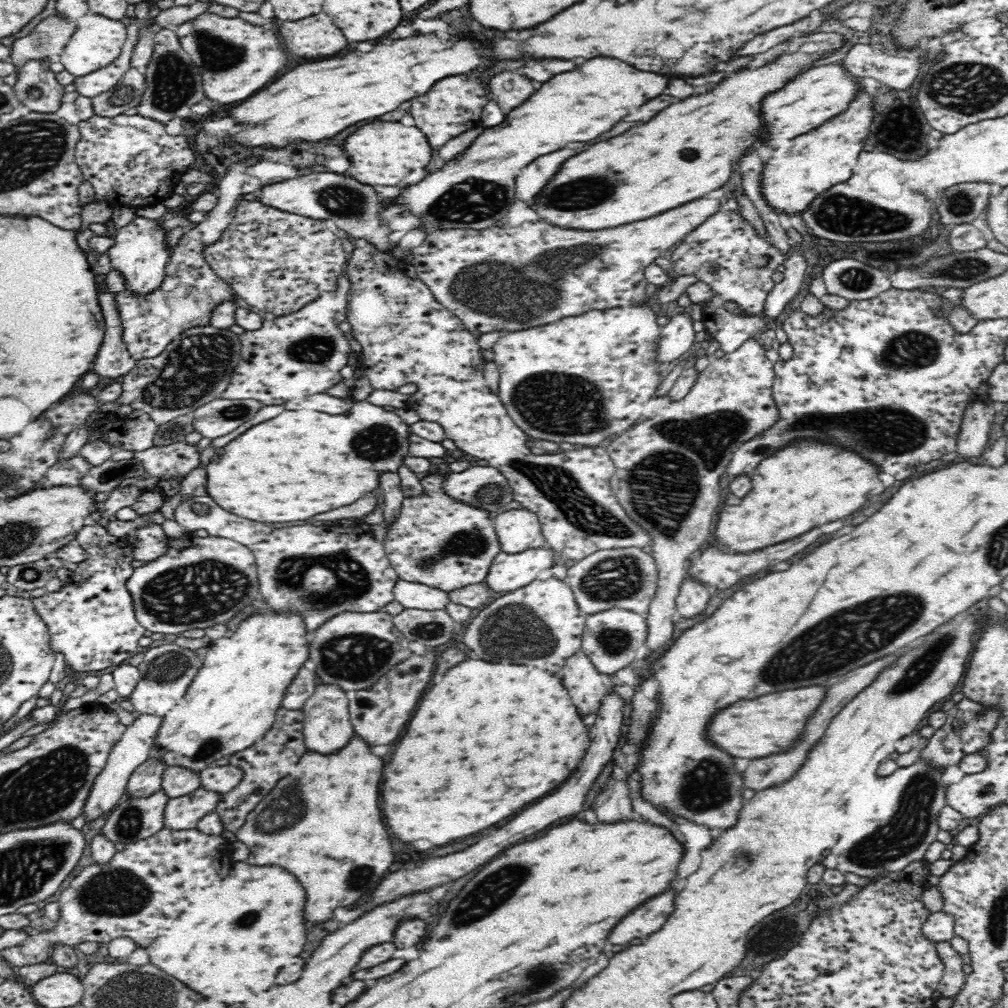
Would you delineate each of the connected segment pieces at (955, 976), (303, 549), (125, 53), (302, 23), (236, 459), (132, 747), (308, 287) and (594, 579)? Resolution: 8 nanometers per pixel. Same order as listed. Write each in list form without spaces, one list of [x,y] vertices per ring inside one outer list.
[[[940,941],[936,944],[936,953],[944,963],[944,974],[939,984],[939,997],[956,996],[966,982],[964,975],[964,958],[954,948],[950,941]]]
[[[290,526],[278,528],[267,534],[268,540],[251,545],[254,553],[259,578],[261,598],[270,604],[274,613],[298,613],[304,620],[307,632],[320,628],[346,611],[373,613],[395,600],[393,588],[399,576],[387,557],[383,543],[380,543],[370,532],[336,532],[324,530],[320,526]]]
[[[131,24],[127,26],[127,39],[122,47],[120,56],[111,62],[108,66],[95,70],[86,76],[75,77],[74,86],[76,86],[76,92],[78,94],[94,98],[106,90],[110,90],[113,86],[116,86],[125,72],[128,72],[130,66],[130,57],[134,50],[135,44],[138,42],[139,24]]]
[[[324,12],[303,18],[286,21],[278,28],[284,46],[300,56],[300,58],[316,58],[316,56],[332,56],[346,48],[346,38],[334,26],[332,18]]]
[[[353,400],[351,409],[348,414],[344,416],[332,416],[332,414],[324,414],[324,412],[310,412],[310,410],[285,410],[282,414],[278,414],[276,418],[272,420],[266,420],[262,424],[256,424],[252,428],[248,428],[244,434],[240,434],[238,438],[234,438],[232,442],[228,442],[224,448],[219,448],[218,454],[212,458],[207,465],[207,480],[206,480],[206,492],[207,495],[218,504],[222,506],[224,510],[232,512],[232,514],[238,514],[242,518],[248,518],[248,520],[256,520],[256,522],[294,522],[294,520],[304,520],[304,518],[312,518],[316,514],[322,514],[322,512],[328,512],[328,510],[334,510],[334,508],[340,508],[340,506],[348,506],[352,504],[354,500],[362,498],[364,492],[370,492],[374,490],[379,484],[379,474],[384,471],[392,471],[397,473],[399,466],[403,465],[403,458],[409,455],[409,442],[408,437],[411,433],[409,424],[396,413],[388,411],[383,407],[376,406],[368,401],[356,401]]]
[[[137,714],[135,720],[122,733],[120,740],[110,750],[110,755],[106,767],[102,769],[94,779],[92,788],[84,802],[82,814],[86,817],[87,822],[93,821],[100,815],[112,810],[126,795],[126,786],[131,773],[154,756],[154,738],[158,734],[162,717],[152,714]]]
[[[246,200],[238,202],[234,214],[223,235],[203,248],[203,255],[214,273],[224,279],[233,292],[244,298],[258,313],[276,318],[290,316],[302,310],[308,302],[314,302],[316,298],[336,290],[348,260],[340,243],[340,230],[334,221],[316,220],[274,209],[259,201]]]
[[[641,548],[598,550],[567,568],[566,581],[586,615],[618,607],[646,616],[658,588],[658,569],[654,557]]]

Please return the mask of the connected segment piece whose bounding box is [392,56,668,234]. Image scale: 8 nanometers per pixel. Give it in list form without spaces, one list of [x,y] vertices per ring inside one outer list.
[[[600,56],[586,60],[576,70],[554,76],[552,80],[542,84],[542,88],[536,94],[532,94],[528,102],[512,110],[502,124],[484,128],[482,134],[472,142],[472,146],[468,146],[460,156],[448,160],[440,170],[428,174],[422,182],[408,186],[400,196],[392,200],[392,204],[404,204],[408,214],[420,216],[420,225],[417,228],[422,228],[426,234],[436,230],[484,230],[488,226],[494,226],[506,216],[516,200],[514,182],[518,170],[528,166],[538,156],[560,150],[570,142],[588,142],[598,138],[600,134],[612,130],[616,122],[620,122],[632,110],[642,106],[646,100],[660,96],[666,86],[666,76],[636,70],[616,58]]]

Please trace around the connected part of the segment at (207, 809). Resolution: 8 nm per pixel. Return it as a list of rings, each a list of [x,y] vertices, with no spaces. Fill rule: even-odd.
[[[197,788],[190,794],[169,799],[164,812],[164,827],[172,830],[196,828],[198,821],[215,810],[220,793]]]

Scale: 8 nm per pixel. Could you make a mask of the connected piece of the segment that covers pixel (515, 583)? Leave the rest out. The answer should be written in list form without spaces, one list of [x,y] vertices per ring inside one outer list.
[[[544,546],[516,554],[500,552],[495,556],[484,581],[491,592],[512,592],[535,581],[542,570],[551,568],[555,562],[552,549]]]

